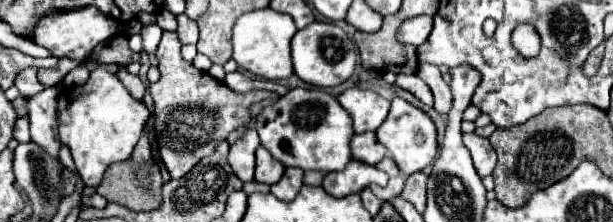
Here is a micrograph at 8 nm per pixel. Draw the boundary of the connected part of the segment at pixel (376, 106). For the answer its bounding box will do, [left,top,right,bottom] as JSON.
[337,88,389,134]

